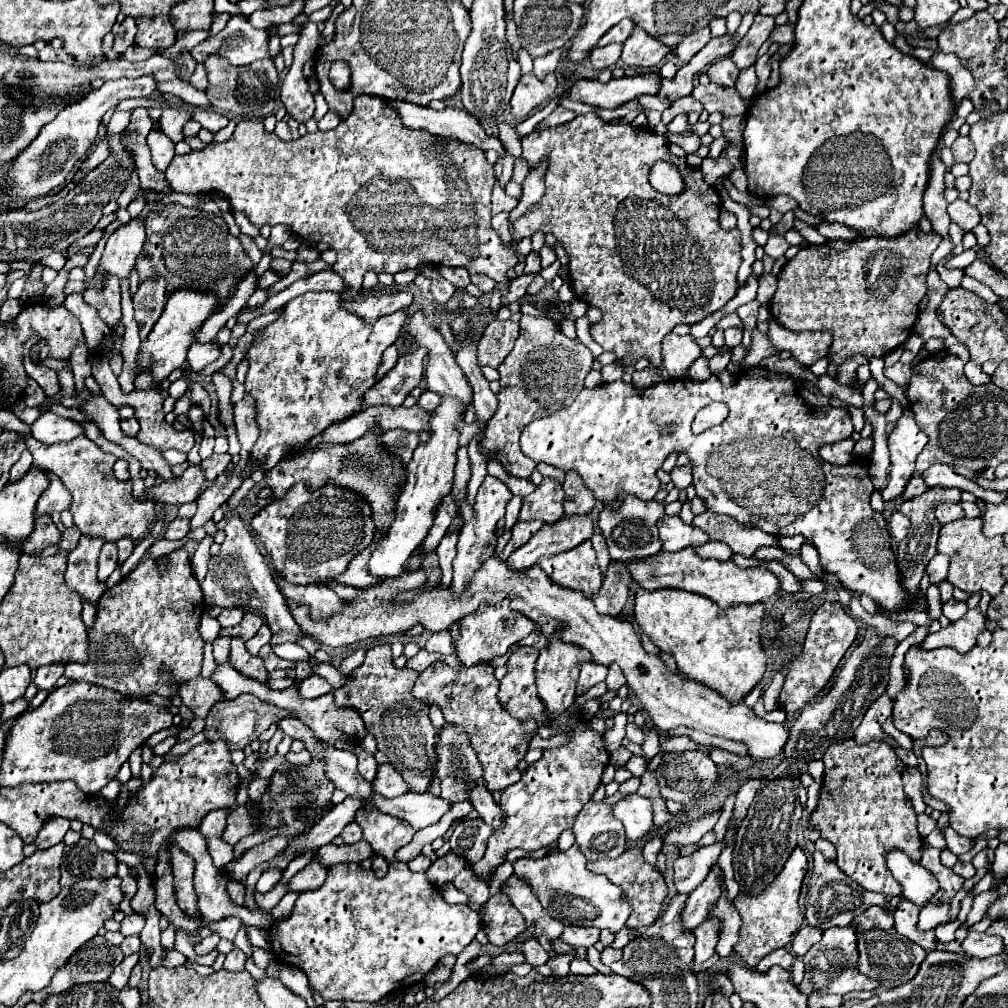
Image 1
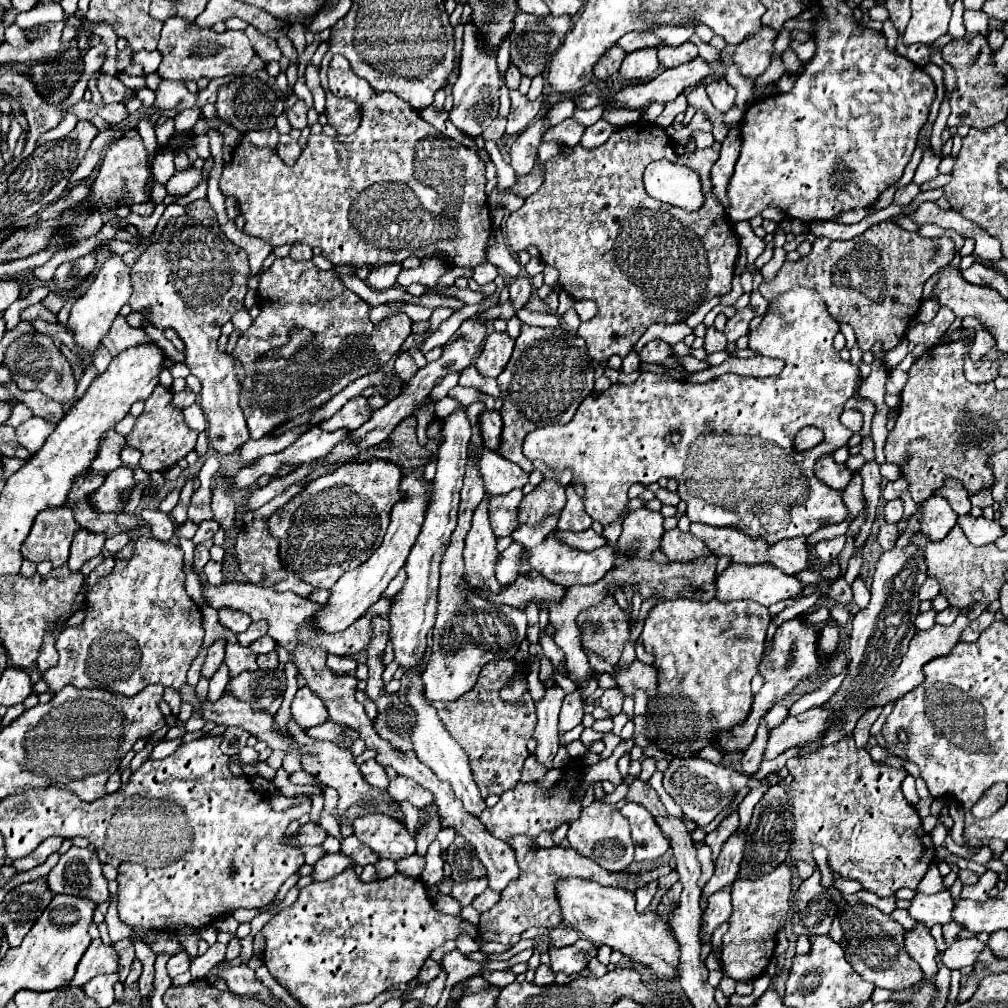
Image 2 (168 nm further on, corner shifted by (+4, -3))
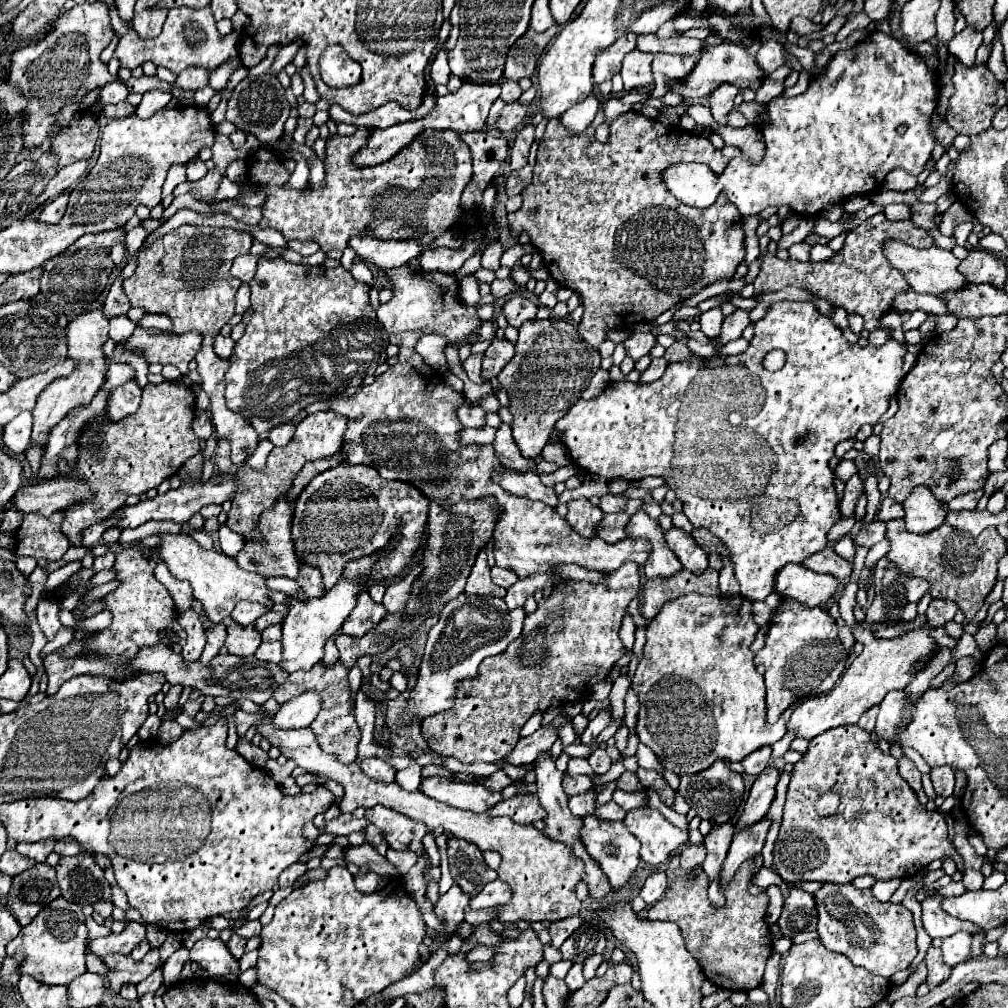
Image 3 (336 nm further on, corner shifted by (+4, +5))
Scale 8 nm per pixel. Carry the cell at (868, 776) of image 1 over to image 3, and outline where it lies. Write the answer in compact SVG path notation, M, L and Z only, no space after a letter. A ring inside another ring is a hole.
M843 725L811 739L809 749L793 765L781 831L775 841L775 867L785 883L851 883L859 875L871 875L877 881L905 879L923 871L931 861L943 857L951 857L957 863L957 869L963 871L963 859L947 839L947 823L943 813L927 811L923 805L919 805L913 789L899 775L897 759L891 755L883 755L879 747L871 741L867 731L857 729L857 725ZM827 791L839 793L841 803L835 815L823 817L815 811L815 803L817 797Z

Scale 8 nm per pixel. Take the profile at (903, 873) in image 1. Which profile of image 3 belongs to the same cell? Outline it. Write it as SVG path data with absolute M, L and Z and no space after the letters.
M937 891L935 895L929 895L925 901L921 901L921 909L923 909L923 927L925 931L935 939L935 937L949 937L955 935L957 931L965 931L965 933L977 933L979 927L969 923L969 921L961 921L961 919L953 919L949 917L943 909L941 909L941 901L943 895Z

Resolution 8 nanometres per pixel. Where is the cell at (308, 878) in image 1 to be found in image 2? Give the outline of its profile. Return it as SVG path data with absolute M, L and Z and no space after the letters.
M343 853L325 855L323 859L319 859L313 865L313 879L315 881L323 881L323 879L329 879L329 877L335 877L335 875L343 873L347 867L355 867L351 857L347 857Z

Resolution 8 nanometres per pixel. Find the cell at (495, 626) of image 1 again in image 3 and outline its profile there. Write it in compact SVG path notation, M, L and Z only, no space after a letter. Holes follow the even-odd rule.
M463 593L461 597L449 601L449 605L445 605L441 611L437 625L429 631L425 655L419 665L417 685L407 703L407 715L403 715L403 723L421 721L433 713L451 709L459 681L477 677L477 669L485 657L503 653L509 641L521 633L525 615L527 613L523 607L507 609L505 599L501 597L469 597ZM505 625L507 633L501 633Z

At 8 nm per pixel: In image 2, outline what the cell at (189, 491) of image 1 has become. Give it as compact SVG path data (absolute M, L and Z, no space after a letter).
M129 467L115 469L103 481L103 485L99 489L95 489L93 495L89 495L91 507L101 511L101 513L119 513L119 511L123 511L125 503L121 501L121 491L129 485L133 485L133 469L129 469Z

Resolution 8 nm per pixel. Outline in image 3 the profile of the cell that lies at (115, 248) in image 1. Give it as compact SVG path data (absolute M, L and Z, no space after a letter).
M97 307L97 309L91 309L87 313L81 313L81 315L73 317L69 321L69 325L65 327L65 335L67 335L67 347L69 347L67 359L75 361L77 369L73 369L73 373L69 377L59 377L57 381L49 383L49 387L45 387L45 391L37 399L37 405L33 409L33 419L35 421L33 421L31 441L41 443L41 447L45 445L51 427L55 427L73 407L89 403L93 399L93 395L97 393L97 389L105 381L107 359L105 359L105 353L103 353L103 345L109 339L109 319L105 317L103 307Z

